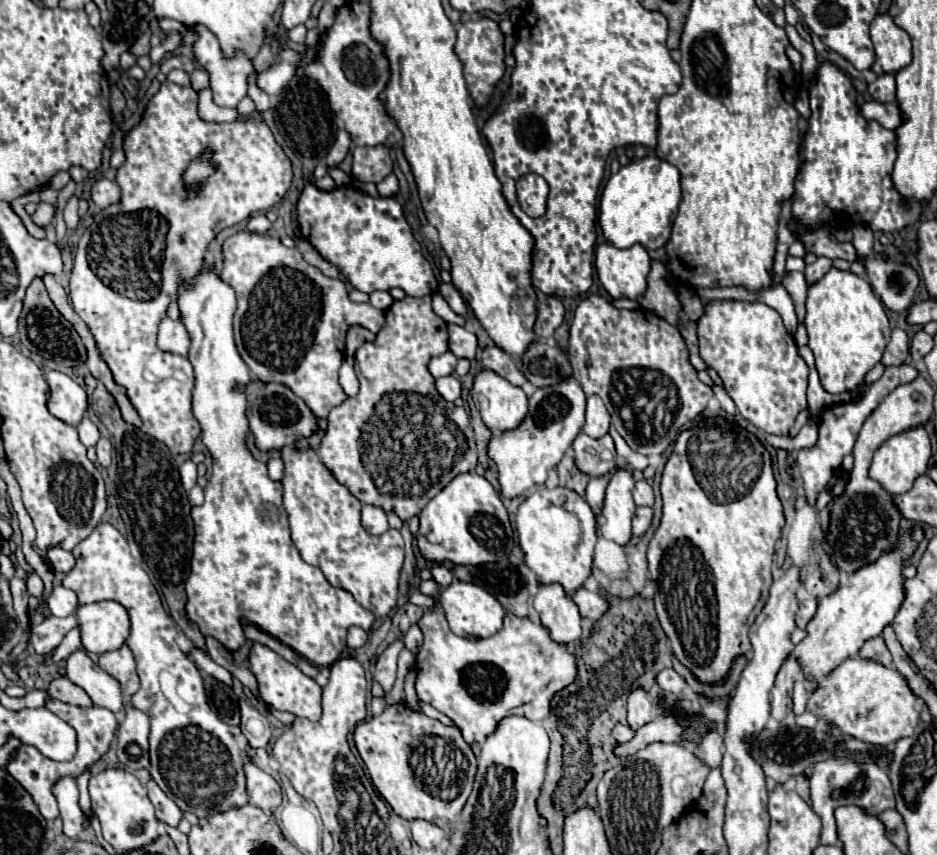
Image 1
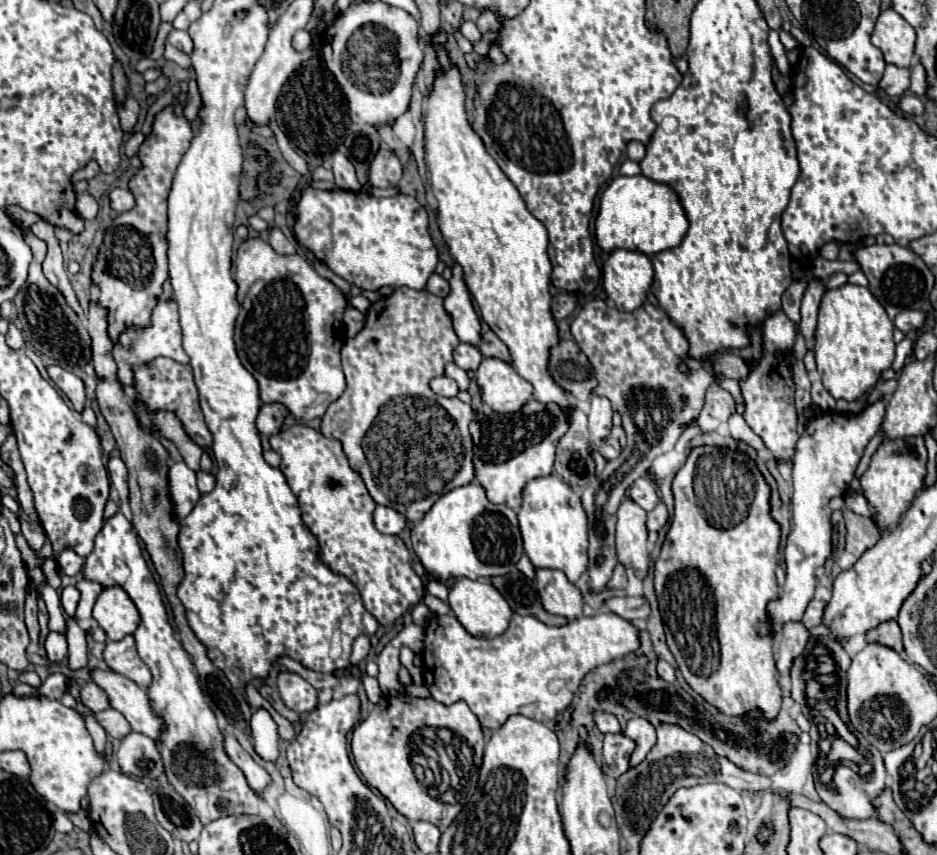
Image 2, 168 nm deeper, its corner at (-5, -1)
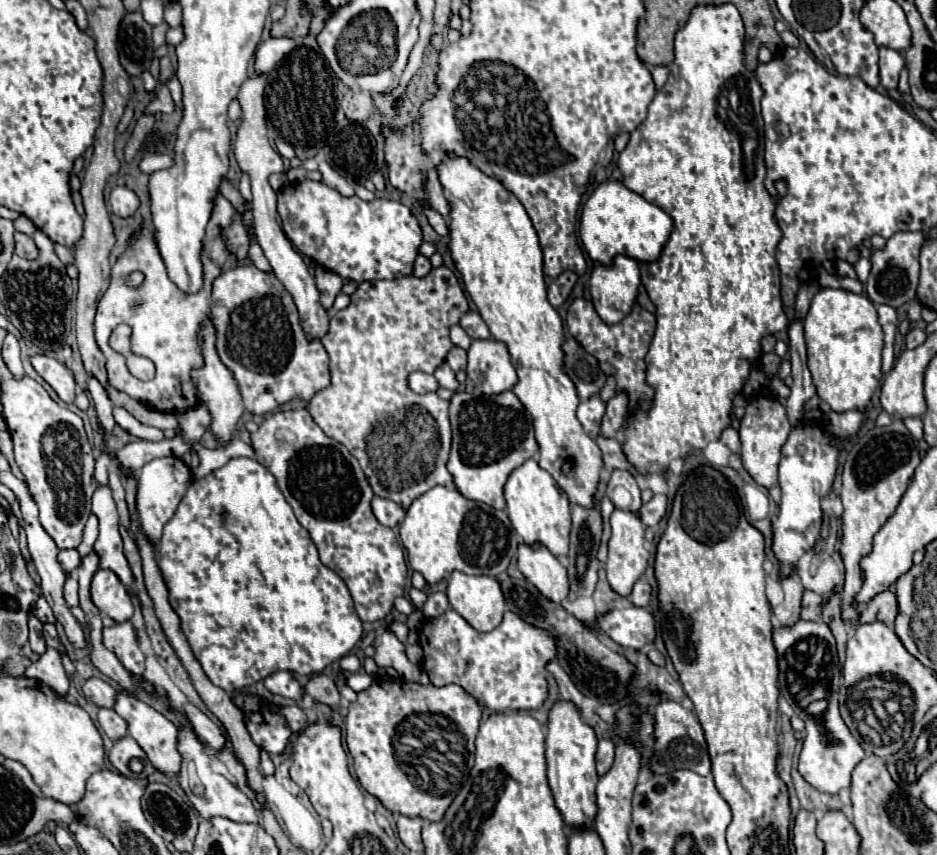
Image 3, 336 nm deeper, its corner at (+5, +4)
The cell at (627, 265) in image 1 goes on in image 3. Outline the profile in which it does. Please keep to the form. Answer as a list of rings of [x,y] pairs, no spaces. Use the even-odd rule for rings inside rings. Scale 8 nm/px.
[[[616,256],[612,266],[598,264],[590,276],[590,296],[598,316],[606,324],[616,324],[630,314],[640,286],[636,260]]]

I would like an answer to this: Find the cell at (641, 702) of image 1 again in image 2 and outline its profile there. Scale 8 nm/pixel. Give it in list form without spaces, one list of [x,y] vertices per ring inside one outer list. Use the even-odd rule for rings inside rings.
[[[634,717],[634,719],[628,721],[628,725],[624,729],[624,735],[636,741],[636,749],[634,749],[632,759],[630,759],[630,767],[634,767],[654,747],[654,743],[656,743],[656,731],[654,731],[654,725],[648,719]]]

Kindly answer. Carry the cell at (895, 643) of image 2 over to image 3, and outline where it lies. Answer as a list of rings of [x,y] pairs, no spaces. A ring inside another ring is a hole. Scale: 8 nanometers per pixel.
[[[884,590],[880,594],[876,594],[876,598],[872,598],[870,602],[862,604],[860,608],[860,622],[886,622],[888,626],[894,626],[894,618],[898,614],[898,602],[896,602],[896,594],[892,590]]]

